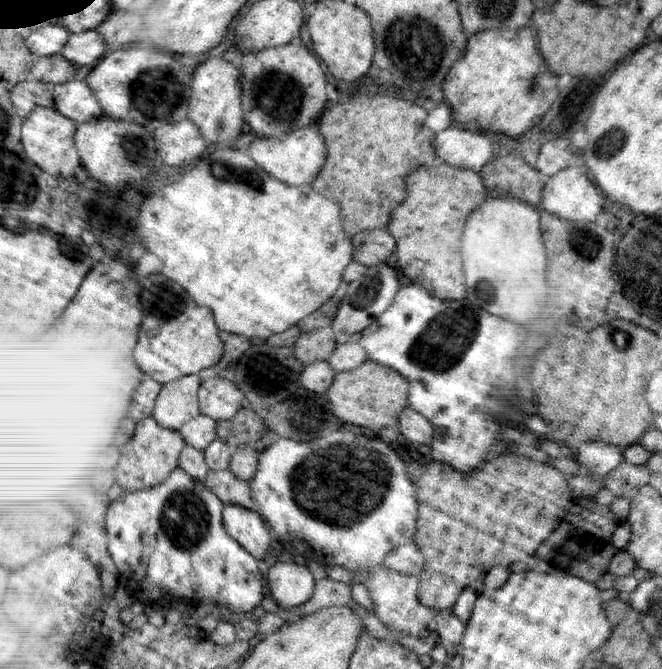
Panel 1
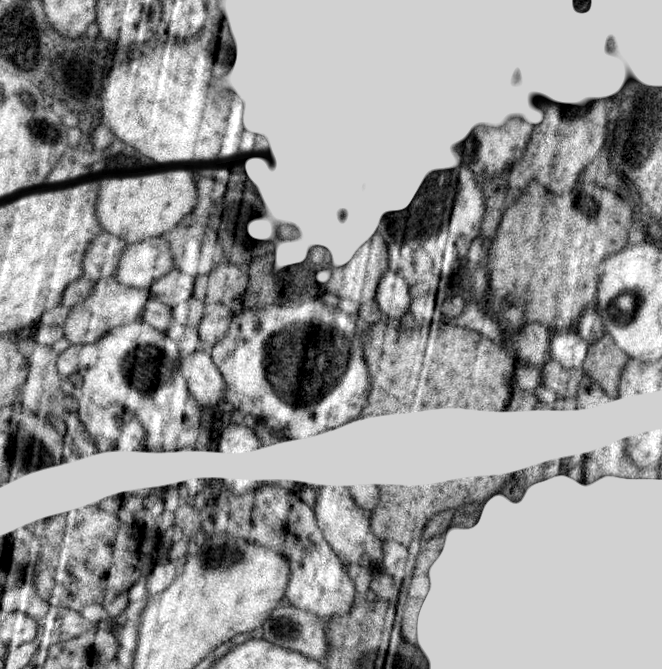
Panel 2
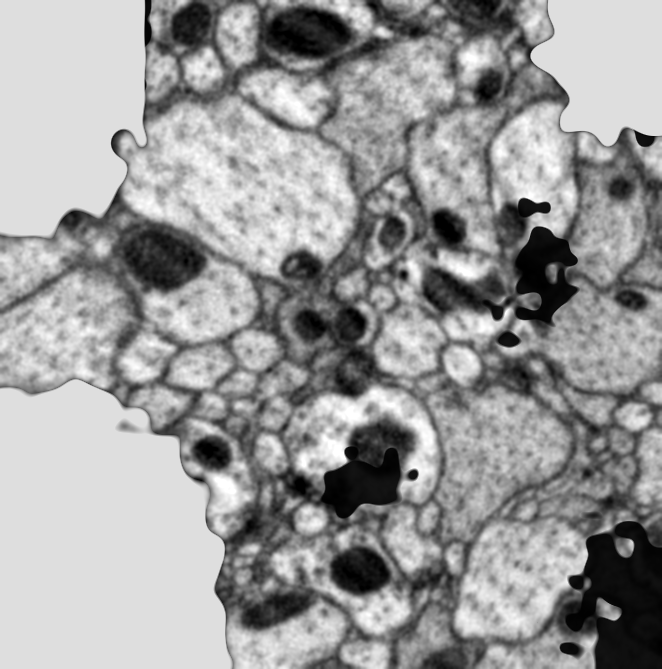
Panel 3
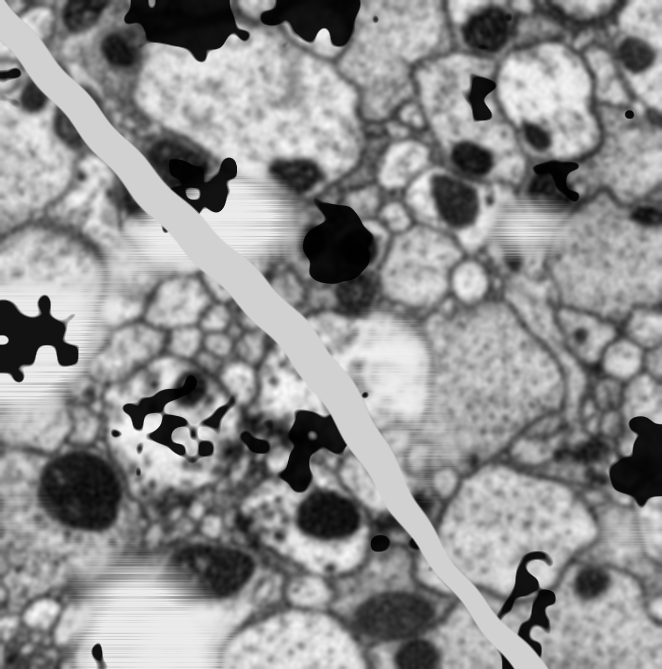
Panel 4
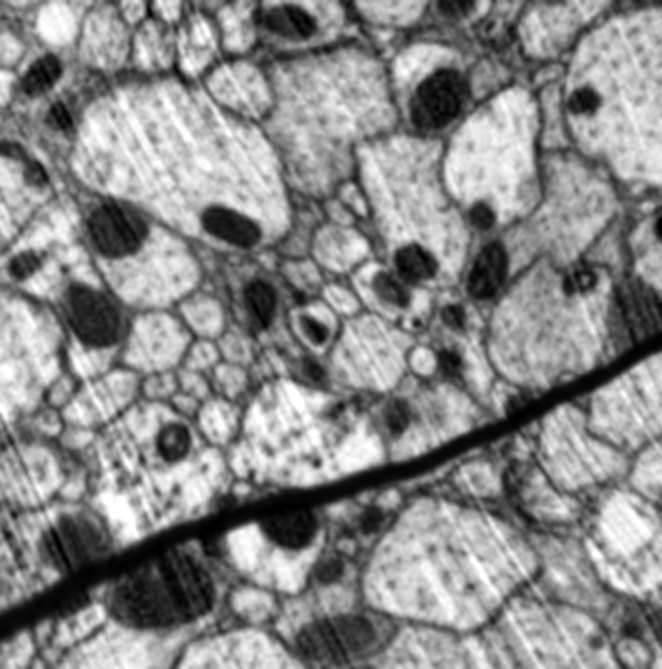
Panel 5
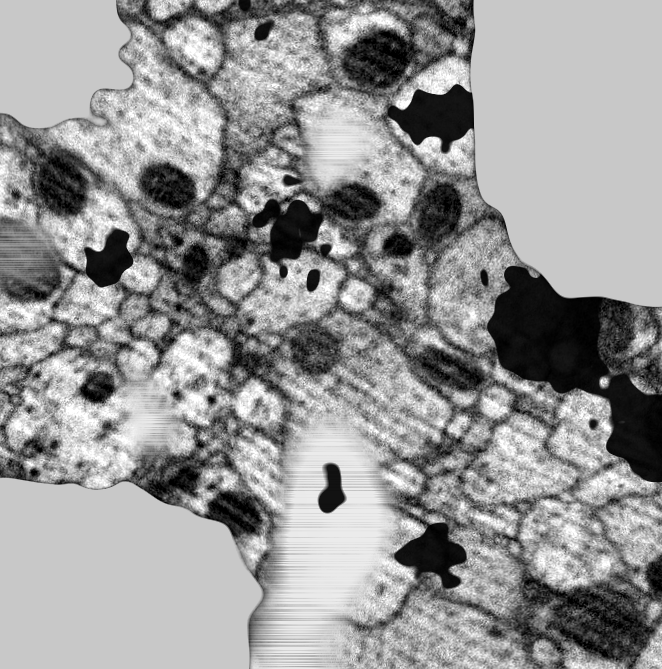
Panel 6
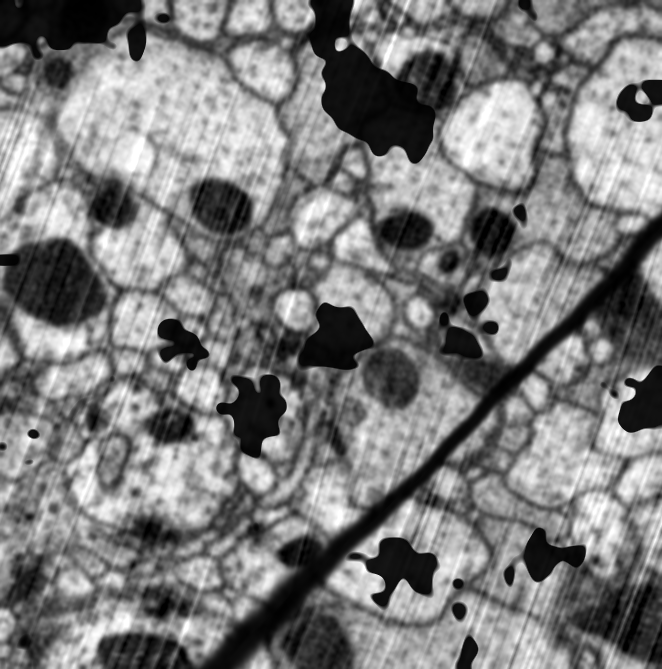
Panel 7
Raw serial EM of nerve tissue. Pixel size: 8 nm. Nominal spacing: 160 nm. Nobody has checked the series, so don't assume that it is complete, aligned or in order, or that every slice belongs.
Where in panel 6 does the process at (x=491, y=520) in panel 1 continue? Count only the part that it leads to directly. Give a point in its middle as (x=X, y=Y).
(x=355, y=402)

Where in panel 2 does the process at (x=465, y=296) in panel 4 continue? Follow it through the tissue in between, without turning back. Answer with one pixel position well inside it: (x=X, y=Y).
(x=392, y=296)

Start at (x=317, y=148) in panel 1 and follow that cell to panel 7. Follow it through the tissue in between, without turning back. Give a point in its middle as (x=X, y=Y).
(x=266, y=70)

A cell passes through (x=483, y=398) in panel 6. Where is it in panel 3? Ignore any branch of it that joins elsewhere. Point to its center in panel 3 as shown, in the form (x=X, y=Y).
(x=636, y=416)

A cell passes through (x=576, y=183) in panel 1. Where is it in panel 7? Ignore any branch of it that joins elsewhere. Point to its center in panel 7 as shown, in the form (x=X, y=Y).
(x=556, y=105)

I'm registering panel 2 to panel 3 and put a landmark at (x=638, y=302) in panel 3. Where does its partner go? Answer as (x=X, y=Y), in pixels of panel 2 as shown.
(x=582, y=203)

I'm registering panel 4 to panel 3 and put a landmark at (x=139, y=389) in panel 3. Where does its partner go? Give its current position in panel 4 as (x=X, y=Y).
(x=133, y=326)

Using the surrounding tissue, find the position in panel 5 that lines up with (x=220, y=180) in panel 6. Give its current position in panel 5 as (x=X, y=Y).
(x=271, y=223)

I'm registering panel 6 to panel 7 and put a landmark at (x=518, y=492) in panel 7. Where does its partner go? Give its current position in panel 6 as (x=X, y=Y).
(x=457, y=493)

